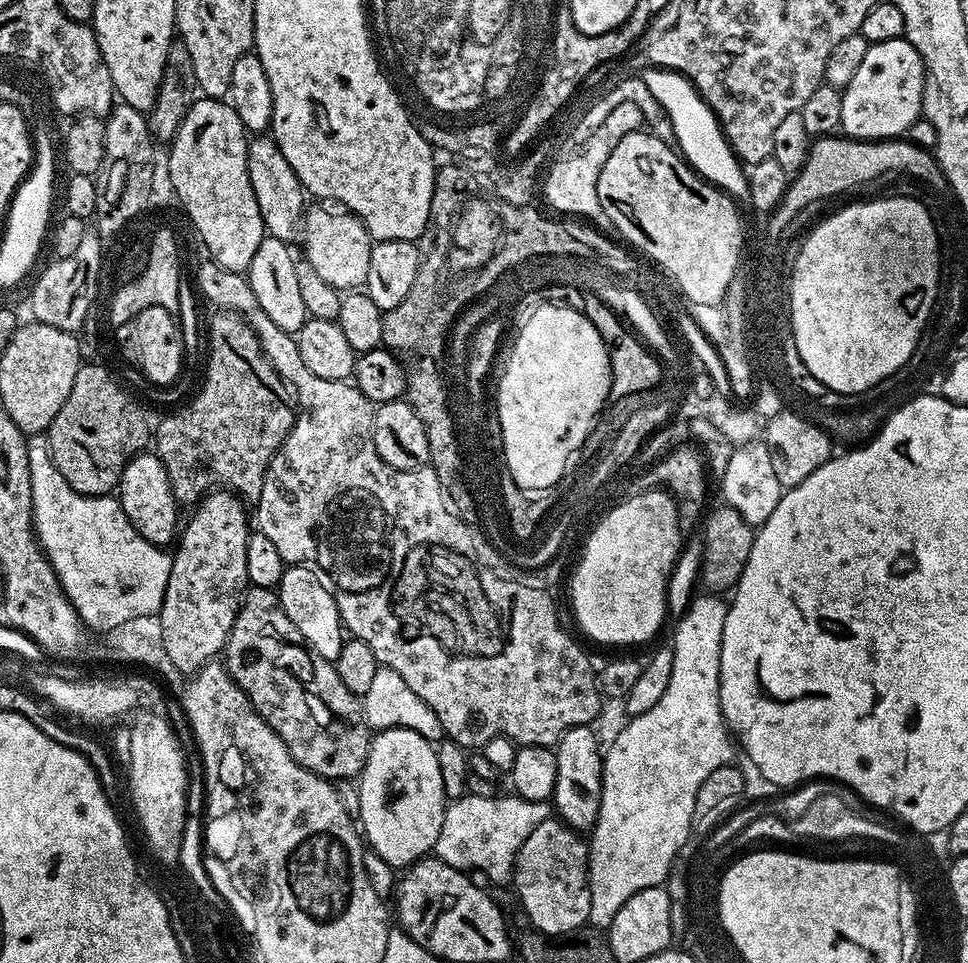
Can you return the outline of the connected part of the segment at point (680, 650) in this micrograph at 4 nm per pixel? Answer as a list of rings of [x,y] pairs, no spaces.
[[[703,594],[697,595],[691,601],[684,614],[675,621],[676,633],[672,636],[670,647],[674,654],[674,671],[670,674],[670,686],[666,686],[666,694],[662,694],[655,706],[650,710],[646,710],[646,714],[638,714],[631,717],[627,722],[628,725],[617,734],[612,740],[612,745],[607,745],[606,751],[603,753],[604,777],[602,778],[602,796],[600,798],[600,809],[598,810],[598,818],[596,819],[595,828],[591,829],[590,843],[588,844],[588,889],[590,890],[590,914],[588,915],[588,924],[596,930],[606,930],[614,922],[614,914],[618,914],[618,910],[622,910],[622,902],[626,902],[626,898],[630,898],[634,894],[638,894],[638,890],[646,890],[647,888],[659,888],[665,883],[671,870],[672,863],[681,851],[686,848],[688,838],[693,835],[692,815],[694,814],[694,798],[698,798],[698,786],[702,786],[702,782],[710,774],[714,774],[714,770],[718,770],[722,766],[732,764],[732,744],[734,748],[734,740],[730,735],[730,729],[724,722],[724,711],[720,709],[720,655],[722,654],[722,630],[726,622],[726,614],[728,613],[728,604],[725,603],[719,595]]]

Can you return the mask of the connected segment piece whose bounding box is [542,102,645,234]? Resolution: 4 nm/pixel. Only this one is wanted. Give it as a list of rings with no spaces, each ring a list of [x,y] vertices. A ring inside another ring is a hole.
[[[620,102],[610,114],[601,115],[598,123],[591,129],[590,135],[583,141],[585,144],[581,152],[576,152],[565,160],[556,158],[551,161],[547,169],[548,177],[544,176],[542,180],[542,194],[544,190],[544,196],[548,199],[549,206],[553,208],[551,211],[568,218],[583,218],[602,233],[615,233],[614,222],[606,218],[606,210],[602,210],[602,202],[598,202],[598,174],[602,174],[602,166],[606,166],[606,158],[610,158],[614,146],[618,146],[618,142],[622,142],[626,134],[634,134],[644,127],[642,110],[638,110],[634,102]]]

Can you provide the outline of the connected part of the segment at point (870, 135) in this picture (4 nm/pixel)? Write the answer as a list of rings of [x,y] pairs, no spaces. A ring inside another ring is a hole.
[[[903,38],[869,43],[866,59],[842,89],[843,135],[857,140],[900,138],[924,111],[924,63],[914,46]]]

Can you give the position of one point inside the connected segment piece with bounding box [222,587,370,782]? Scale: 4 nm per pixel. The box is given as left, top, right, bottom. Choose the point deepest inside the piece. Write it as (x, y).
(263, 663)

